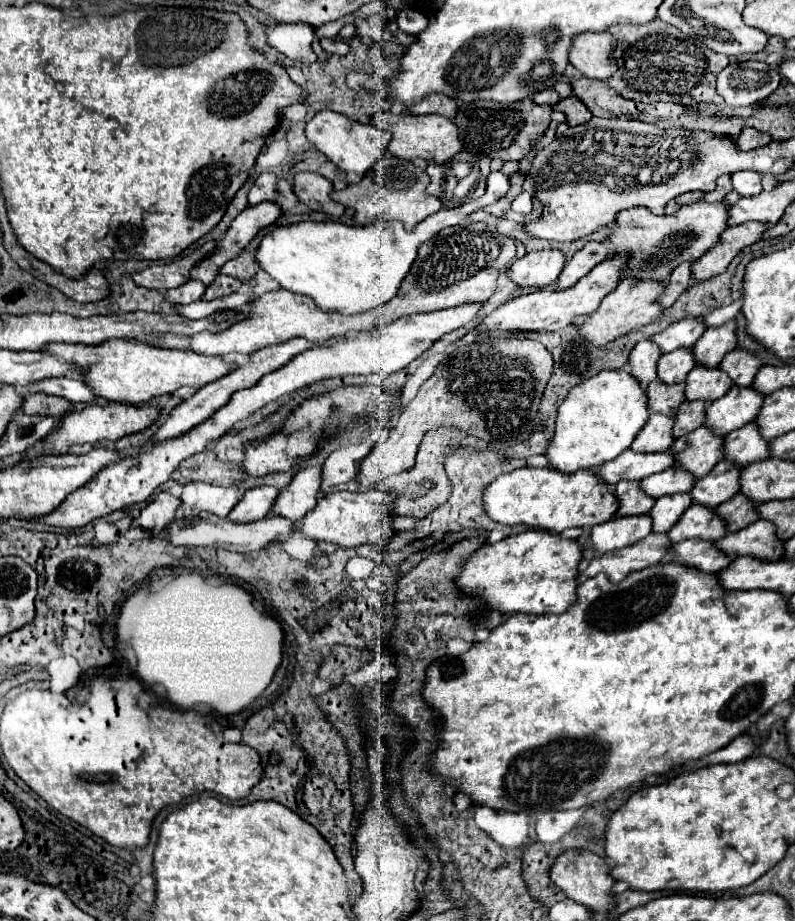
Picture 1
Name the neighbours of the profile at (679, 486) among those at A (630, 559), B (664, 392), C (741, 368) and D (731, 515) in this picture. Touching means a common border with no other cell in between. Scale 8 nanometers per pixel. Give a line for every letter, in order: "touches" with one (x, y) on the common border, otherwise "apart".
A: apart
B: apart
C: apart
D: apart

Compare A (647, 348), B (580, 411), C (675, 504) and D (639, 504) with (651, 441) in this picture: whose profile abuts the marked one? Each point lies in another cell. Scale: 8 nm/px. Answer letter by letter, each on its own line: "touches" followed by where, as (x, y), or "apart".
A: apart
B: touches (640, 429)
C: apart
D: apart

